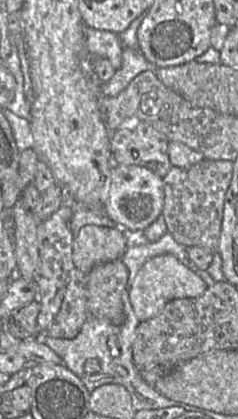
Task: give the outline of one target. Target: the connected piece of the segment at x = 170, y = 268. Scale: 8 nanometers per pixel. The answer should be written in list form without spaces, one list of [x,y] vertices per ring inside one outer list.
[[[162,254],[149,259],[141,267],[129,289],[129,300],[137,318],[145,321],[157,315],[168,302],[174,299],[198,297],[207,288],[203,279],[175,256]]]

